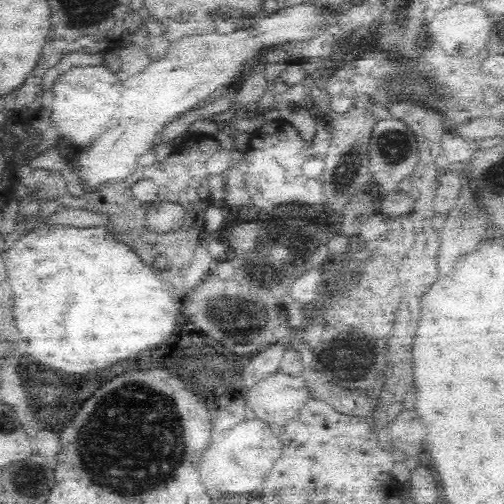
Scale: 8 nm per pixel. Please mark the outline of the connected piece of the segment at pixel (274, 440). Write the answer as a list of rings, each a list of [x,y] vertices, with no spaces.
[[[260,418],[242,420],[206,448],[200,466],[204,476],[212,480],[214,486],[222,492],[234,492],[240,495],[254,490],[258,494],[256,488],[260,488],[264,476],[270,470],[270,464],[273,465],[276,460],[280,446],[282,446],[282,438],[272,432],[268,422]]]

